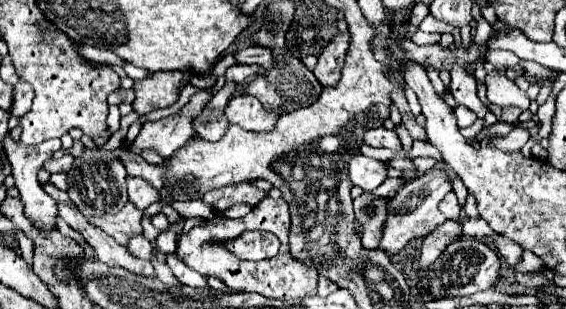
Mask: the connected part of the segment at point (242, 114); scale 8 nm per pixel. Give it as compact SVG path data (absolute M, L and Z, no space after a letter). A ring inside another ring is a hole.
M251 94L233 96L227 102L225 116L229 118L231 124L237 124L243 130L251 130L251 132L271 130L279 118L277 108L273 108L273 110L263 108L263 104L257 102L257 98L253 98Z

